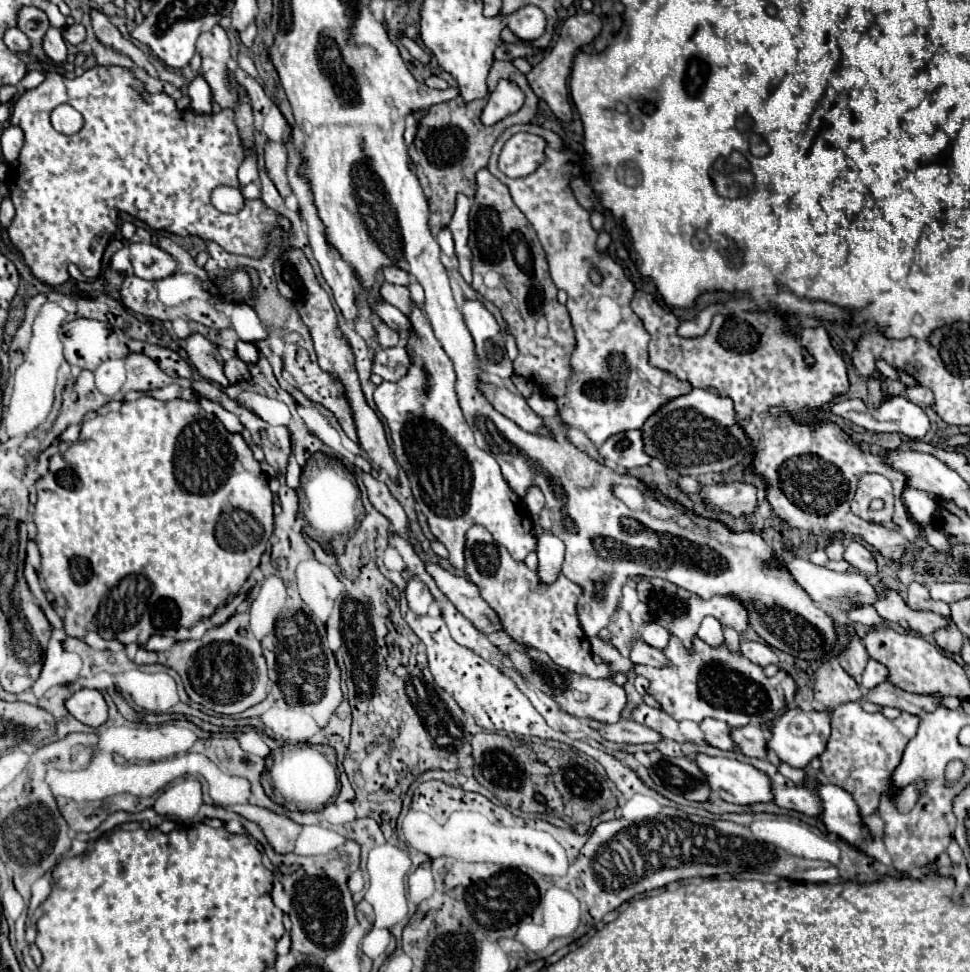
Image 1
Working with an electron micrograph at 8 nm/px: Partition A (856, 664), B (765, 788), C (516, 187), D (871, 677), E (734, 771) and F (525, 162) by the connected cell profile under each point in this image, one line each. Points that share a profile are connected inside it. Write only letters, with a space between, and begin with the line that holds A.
A
B E
C
D
F

